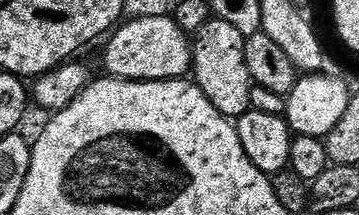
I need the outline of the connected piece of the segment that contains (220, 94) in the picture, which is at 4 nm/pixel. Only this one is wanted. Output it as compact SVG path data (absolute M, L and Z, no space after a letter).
M213 16L206 24L202 24L192 42L191 77L206 100L210 100L210 104L214 104L214 108L218 108L218 112L229 120L241 118L252 109L250 92L254 83L246 68L244 40L245 36L234 25Z

